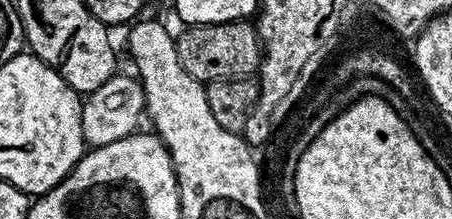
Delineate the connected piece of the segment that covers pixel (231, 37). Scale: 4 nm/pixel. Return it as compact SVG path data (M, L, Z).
M234 20L224 24L197 24L184 27L182 31L175 41L177 58L181 58L181 66L185 66L187 73L195 80L233 80L251 78L258 73L261 45L254 23Z

